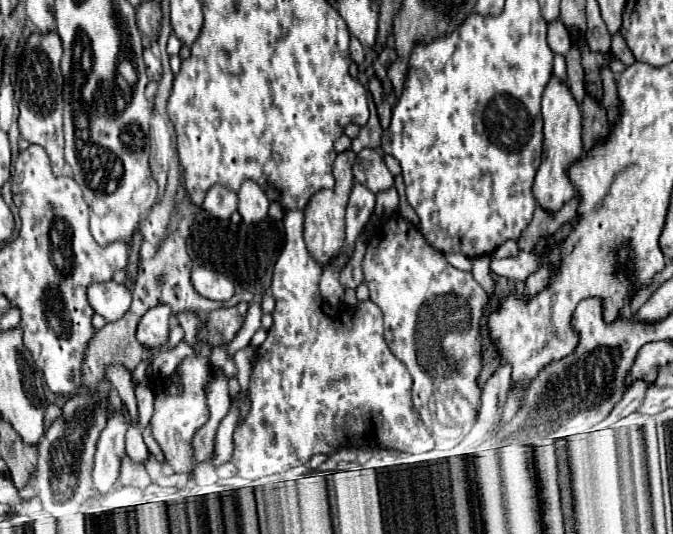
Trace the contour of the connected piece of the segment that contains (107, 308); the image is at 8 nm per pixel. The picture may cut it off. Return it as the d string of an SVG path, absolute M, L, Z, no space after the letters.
M115 281L107 283L91 283L87 289L89 305L95 313L99 313L105 321L117 321L131 305L131 293L125 285Z

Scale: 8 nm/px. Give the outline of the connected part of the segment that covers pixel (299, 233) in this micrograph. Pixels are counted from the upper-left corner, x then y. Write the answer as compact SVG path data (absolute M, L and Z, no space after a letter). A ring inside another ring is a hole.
M287 211L285 213L285 247L275 263L275 271L273 271L273 283L271 283L271 293L275 297L275 309L273 309L273 327L267 331L267 339L265 343L257 349L255 355L255 363L253 363L253 373L251 373L251 381L249 381L249 399L251 399L251 409L247 413L247 417L241 421L241 425L237 425L235 433L233 433L233 457L231 461L235 463L237 471L241 477L247 479L259 479L265 475L273 475L273 473L283 473L295 465L305 465L313 455L323 453L323 455L331 455L341 447L371 447L371 449L395 449L395 451L407 451L407 453L423 453L423 451L431 451L435 447L433 437L429 435L429 431L425 429L425 425L421 423L421 417L417 415L417 411L413 409L411 403L411 375L405 369L405 365L391 353L391 349L387 347L385 339L383 339L383 315L381 309L373 303L373 301L359 301L353 309L347 307L333 307L329 305L321 295L319 295L319 265L309 257L307 249L305 249L305 241L303 241L303 213L299 211Z

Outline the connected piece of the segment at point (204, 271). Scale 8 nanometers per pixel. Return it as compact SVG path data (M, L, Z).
M193 267L191 283L195 291L205 299L227 301L233 297L233 283L223 273L211 271L207 267Z

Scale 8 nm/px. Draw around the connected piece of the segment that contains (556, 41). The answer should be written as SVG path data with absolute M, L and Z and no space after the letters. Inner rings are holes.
M561 21L547 23L547 43L553 49L553 53L567 55L567 51L571 49L571 35Z

